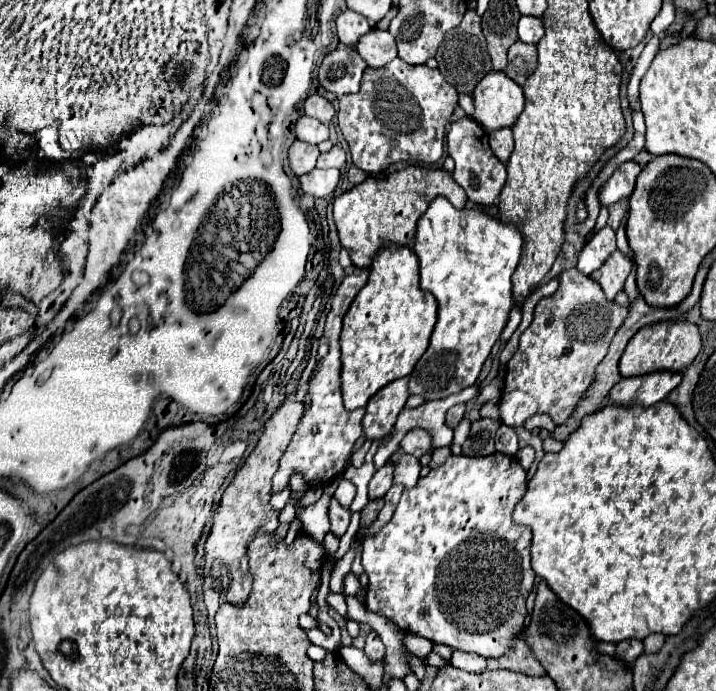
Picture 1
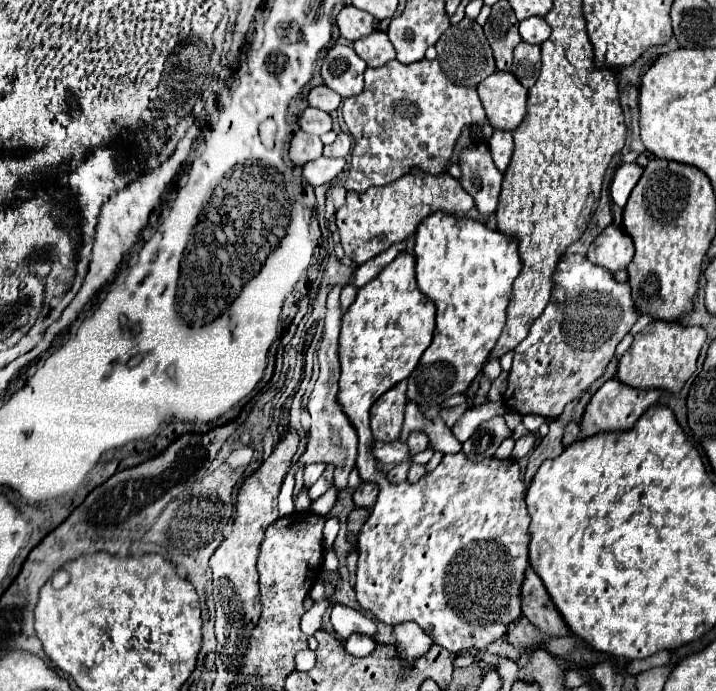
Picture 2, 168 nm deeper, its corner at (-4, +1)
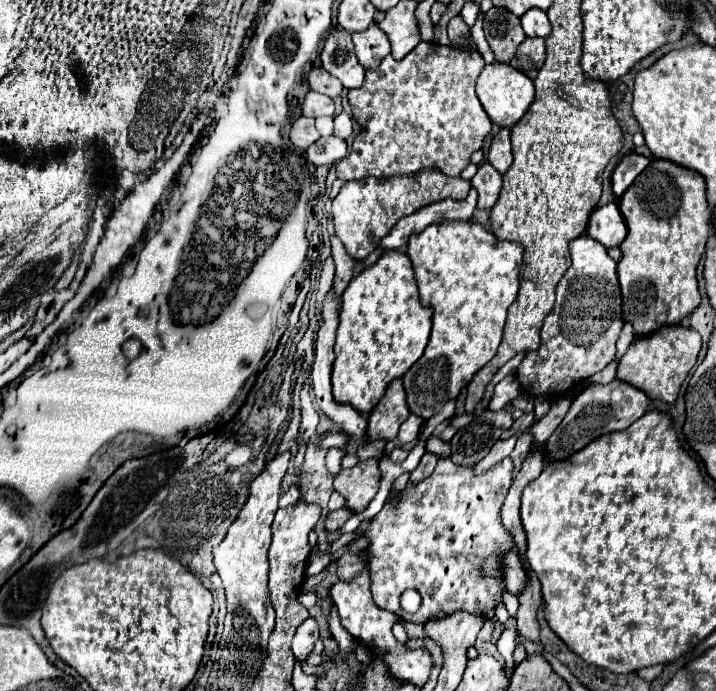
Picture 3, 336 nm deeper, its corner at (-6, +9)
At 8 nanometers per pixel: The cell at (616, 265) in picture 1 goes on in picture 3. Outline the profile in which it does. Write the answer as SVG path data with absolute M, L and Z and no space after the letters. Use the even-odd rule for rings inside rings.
M608 203L592 211L588 221L588 235L600 241L604 247L620 247L626 239L626 221L616 203Z

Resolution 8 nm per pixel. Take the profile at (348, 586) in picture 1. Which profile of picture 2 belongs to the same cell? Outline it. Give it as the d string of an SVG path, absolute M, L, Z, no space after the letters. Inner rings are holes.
M320 599L320 601L316 601L314 605L312 605L312 609L308 609L306 613L304 613L304 617L302 617L302 621L300 621L300 629L302 629L302 633L306 635L306 637L312 637L318 629L320 629L320 625L322 625L322 615L324 615L324 611L330 607L332 603L328 601L328 599Z

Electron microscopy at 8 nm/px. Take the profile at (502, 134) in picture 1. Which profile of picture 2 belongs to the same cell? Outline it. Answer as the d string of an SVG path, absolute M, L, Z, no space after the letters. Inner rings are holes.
M494 131L492 137L490 137L490 153L492 153L492 159L494 159L494 165L500 173L506 171L508 163L510 163L510 157L512 157L512 149L514 149L514 143L512 143L512 133L510 131Z

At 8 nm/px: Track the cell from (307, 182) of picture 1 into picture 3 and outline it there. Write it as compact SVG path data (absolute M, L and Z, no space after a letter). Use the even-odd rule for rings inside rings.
M320 137L314 145L310 145L310 149L306 151L308 159L316 165L336 165L338 161L342 161L346 157L348 149L346 149L346 141L338 139L338 137Z

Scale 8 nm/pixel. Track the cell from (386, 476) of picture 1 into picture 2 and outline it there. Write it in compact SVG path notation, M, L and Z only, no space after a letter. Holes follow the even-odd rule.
M362 483L358 489L360 489L360 493L354 493L352 495L354 505L356 507L372 509L374 507L374 501L376 501L376 495L378 495L378 487L374 483Z

